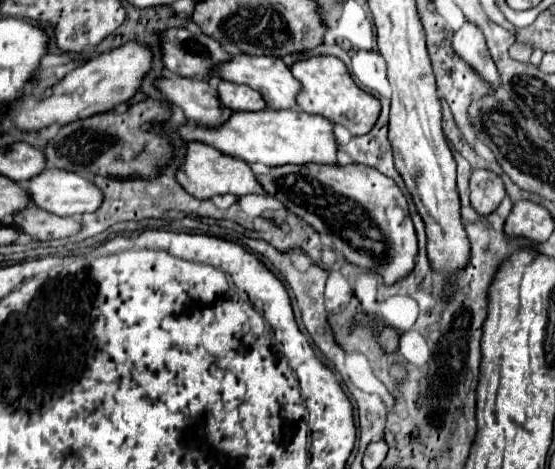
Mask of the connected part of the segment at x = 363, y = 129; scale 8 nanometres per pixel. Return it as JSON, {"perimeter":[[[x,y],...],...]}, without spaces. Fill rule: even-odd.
{"perimeter":[[[319,54],[319,56],[305,58],[305,60],[297,60],[291,66],[291,72],[295,78],[299,78],[301,88],[303,88],[303,92],[299,92],[299,96],[297,96],[299,110],[303,110],[307,114],[319,114],[323,118],[329,118],[331,122],[343,124],[353,136],[367,134],[373,128],[373,124],[379,116],[379,110],[381,110],[379,108],[381,104],[375,96],[363,92],[351,80],[347,66],[339,58]]]}

